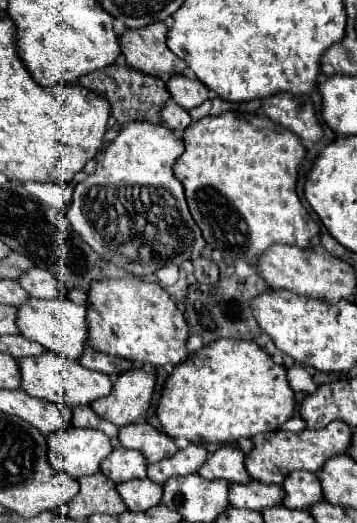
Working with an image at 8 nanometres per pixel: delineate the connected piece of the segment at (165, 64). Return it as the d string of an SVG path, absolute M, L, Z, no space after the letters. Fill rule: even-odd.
M163 21L149 23L149 27L141 27L141 31L125 29L121 33L121 55L125 57L125 63L137 71L161 79L183 73L187 65L169 51L165 45L165 35L167 25Z

